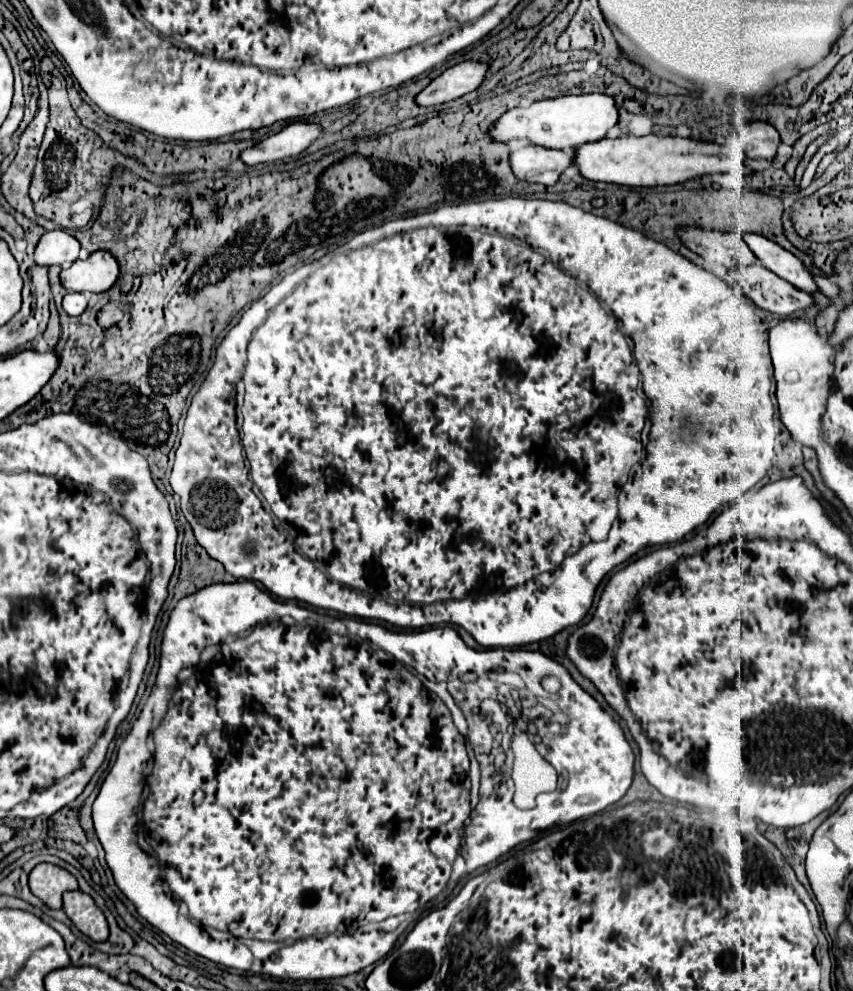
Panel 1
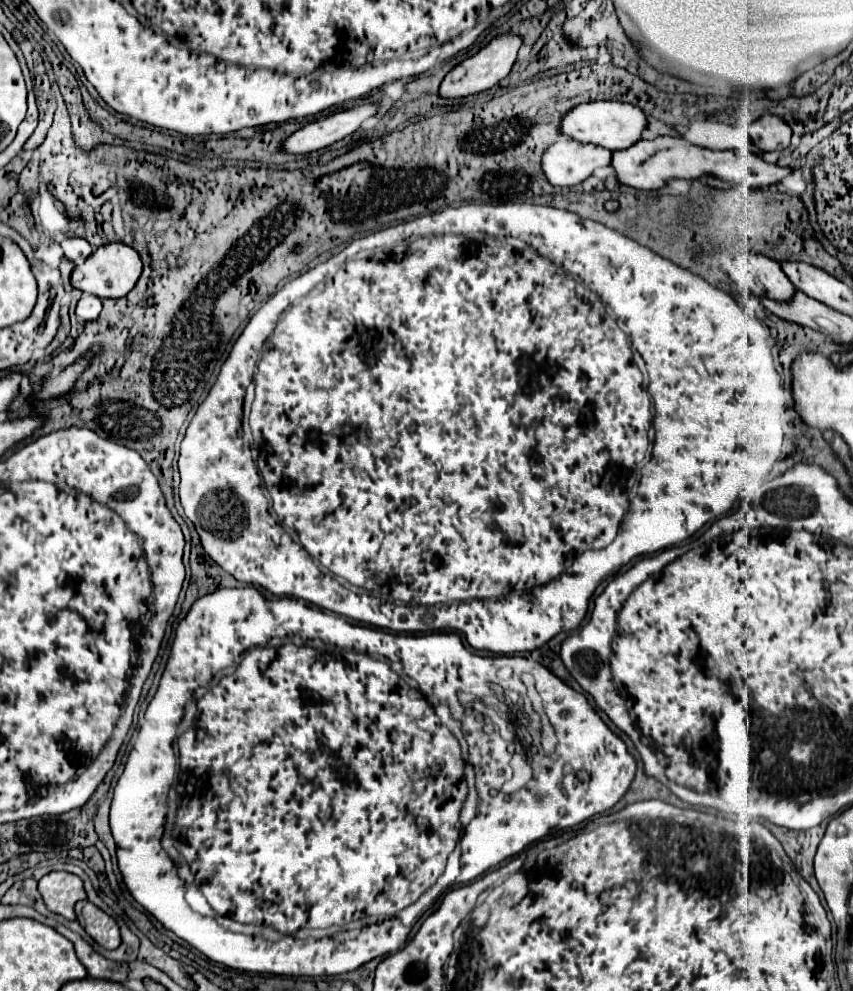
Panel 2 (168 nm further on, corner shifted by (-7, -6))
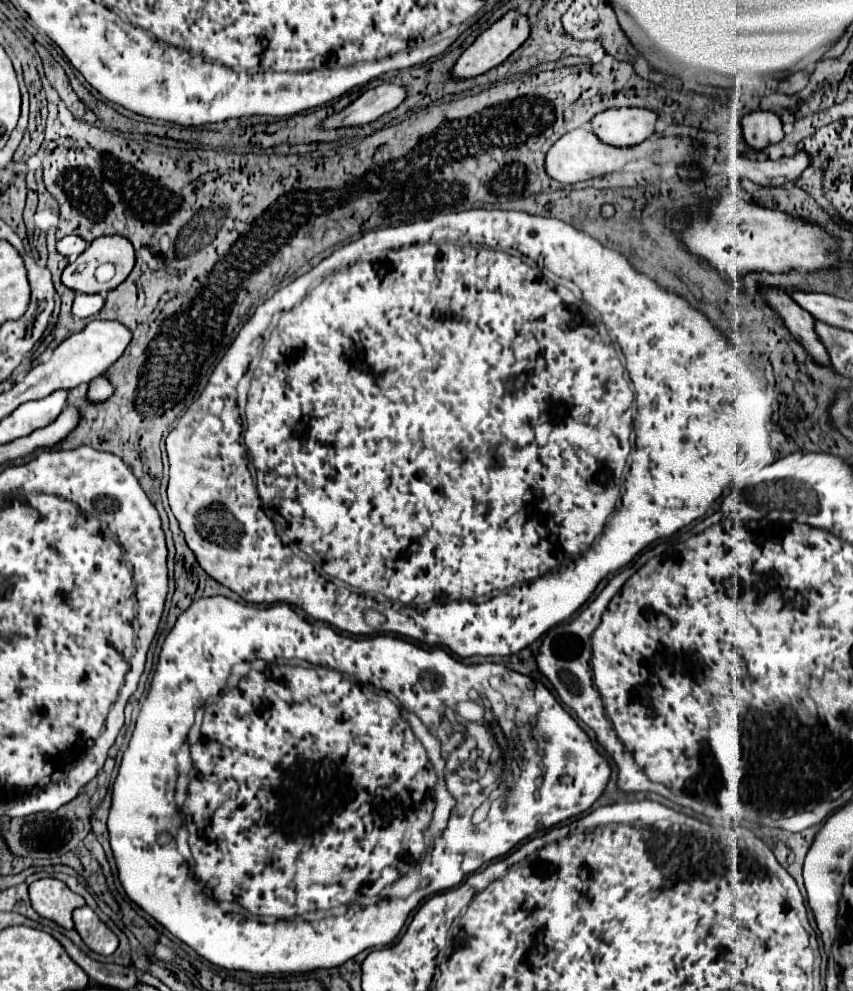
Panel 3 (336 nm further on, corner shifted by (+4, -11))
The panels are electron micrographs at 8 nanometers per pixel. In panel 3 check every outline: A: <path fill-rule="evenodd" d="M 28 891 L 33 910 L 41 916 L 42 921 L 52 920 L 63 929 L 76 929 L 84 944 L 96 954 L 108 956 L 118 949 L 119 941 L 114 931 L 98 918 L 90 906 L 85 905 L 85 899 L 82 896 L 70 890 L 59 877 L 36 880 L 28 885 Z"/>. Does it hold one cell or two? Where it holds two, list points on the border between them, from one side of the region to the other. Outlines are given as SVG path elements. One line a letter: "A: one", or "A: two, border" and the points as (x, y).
A: two, border (84, 905), (81, 905), (72, 913), (73, 927)

